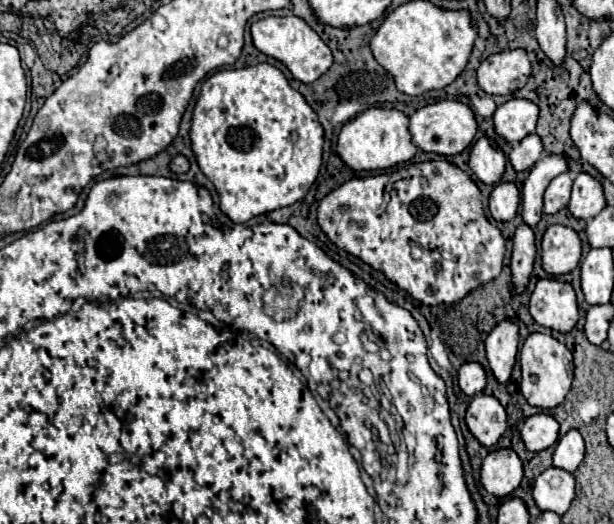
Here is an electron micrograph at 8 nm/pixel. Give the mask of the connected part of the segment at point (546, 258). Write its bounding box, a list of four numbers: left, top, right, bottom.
[541,224,581,276]

